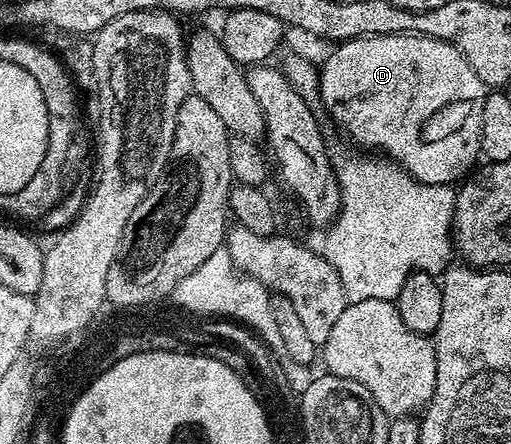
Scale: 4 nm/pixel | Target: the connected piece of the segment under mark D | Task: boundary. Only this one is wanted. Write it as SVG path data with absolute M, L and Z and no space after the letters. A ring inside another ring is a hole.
M367 35L361 39L343 40L337 47L340 48L325 61L324 68L322 66L319 68L320 93L318 99L321 104L324 102L324 107L332 114L333 121L340 123L341 129L357 143L357 145L355 144L357 148L383 153L393 163L399 163L419 183L429 183L430 185L455 184L457 181L463 180L477 166L476 158L479 160L482 155L480 130L482 129L482 105L486 88L478 77L478 73L474 73L474 69L470 69L466 57L457 47L453 47L450 43L443 43L441 39L432 39L429 35Z

